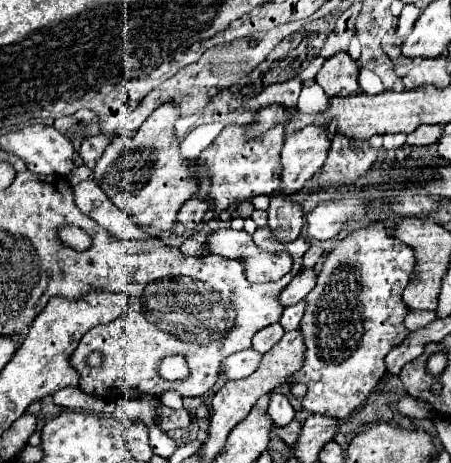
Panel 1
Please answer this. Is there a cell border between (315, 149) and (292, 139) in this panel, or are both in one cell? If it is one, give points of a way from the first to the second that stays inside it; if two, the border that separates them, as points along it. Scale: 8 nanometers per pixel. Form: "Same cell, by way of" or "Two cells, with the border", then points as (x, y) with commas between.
Same cell, by way of (316, 146)

